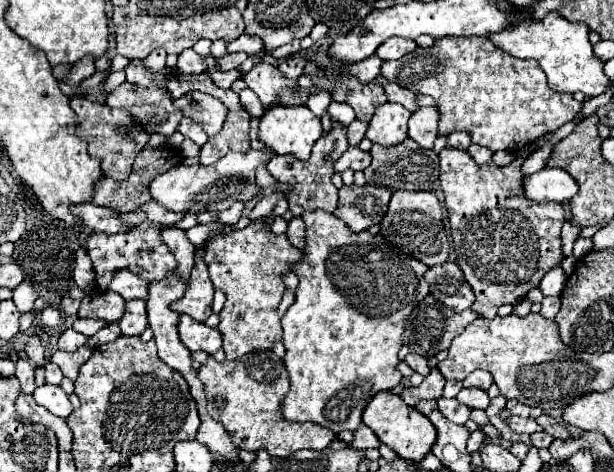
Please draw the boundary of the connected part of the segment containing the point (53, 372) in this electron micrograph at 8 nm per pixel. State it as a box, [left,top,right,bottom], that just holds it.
[45,362,63,384]

